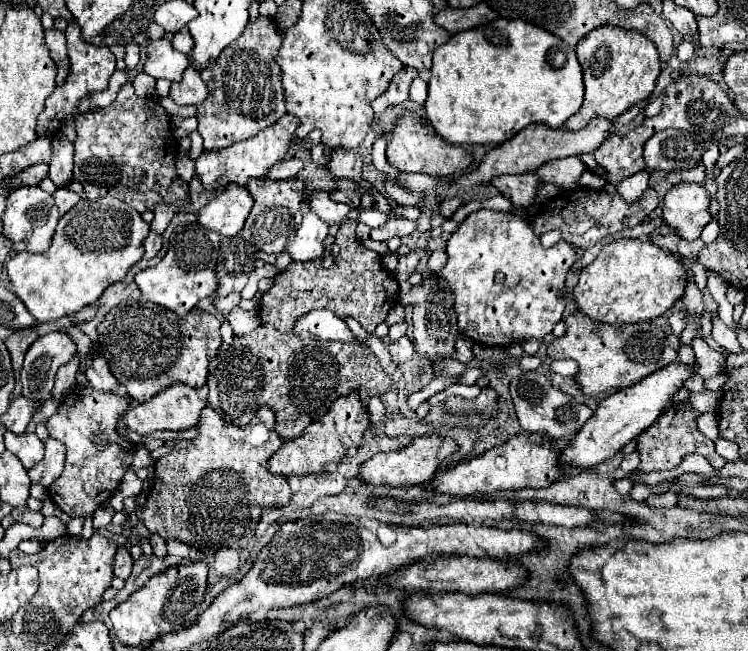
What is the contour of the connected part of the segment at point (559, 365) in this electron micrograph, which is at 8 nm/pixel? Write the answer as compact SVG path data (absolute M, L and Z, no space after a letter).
M553 360L549 368L551 368L551 372L567 376L567 378L571 378L577 372L577 364L573 360Z

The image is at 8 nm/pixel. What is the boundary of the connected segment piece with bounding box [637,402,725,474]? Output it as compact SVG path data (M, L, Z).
M679 402L667 408L667 412L637 438L637 452L641 458L637 466L637 474L645 474L653 470L673 470L683 462L687 454L695 454L695 452L703 454L711 466L723 466L725 460L717 454L715 444L709 438L705 438L697 428L699 416L701 412L697 412L689 402Z

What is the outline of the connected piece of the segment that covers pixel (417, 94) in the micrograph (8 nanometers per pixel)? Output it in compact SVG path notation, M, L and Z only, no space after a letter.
M415 78L415 80L411 82L409 96L411 96L411 100L415 102L417 108L423 106L423 102L425 102L425 98L427 98L427 82L425 82L423 78Z

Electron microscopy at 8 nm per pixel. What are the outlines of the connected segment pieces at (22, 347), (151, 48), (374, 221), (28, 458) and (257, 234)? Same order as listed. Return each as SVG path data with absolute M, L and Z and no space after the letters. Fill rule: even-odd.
M23 328L23 330L17 330L13 336L9 336L5 340L5 346L9 348L9 354L11 354L11 360L13 360L13 370L15 370L15 376L17 376L17 382L15 382L15 390L13 390L13 396L21 396L21 382L19 382L19 372L21 372L21 364L23 364L23 356L27 352L27 348L33 344L33 340L37 340L37 332L33 332L31 328Z
M167 38L149 42L147 44L147 60L145 60L145 74L153 78L167 78L167 80L181 80L183 70L189 66L189 56L173 50Z
M357 208L357 212L359 212L359 220L369 228L379 228L387 222L387 216L375 208Z
M11 430L5 432L5 448L13 452L25 468L35 466L43 458L43 442L37 438L35 432L23 432L23 434L13 434Z
M251 178L247 184L249 194L253 196L253 210L241 230L241 236L247 242L253 242L263 252L281 252L287 244L287 238L295 226L295 214L303 202L305 184L297 178L293 180L271 180L271 178Z

